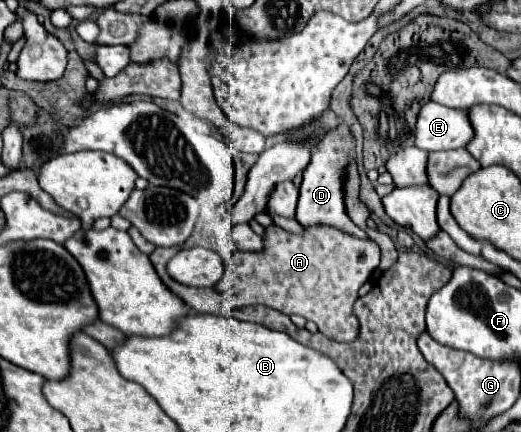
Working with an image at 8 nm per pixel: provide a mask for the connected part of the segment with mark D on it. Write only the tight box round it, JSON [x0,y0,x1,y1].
[296,123,366,237]

